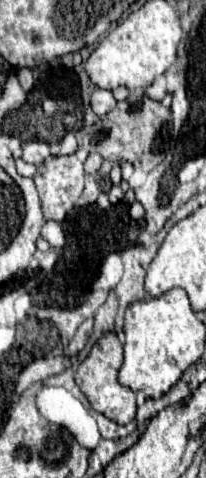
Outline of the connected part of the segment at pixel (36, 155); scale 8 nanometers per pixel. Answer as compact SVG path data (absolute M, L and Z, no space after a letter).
M32 140L32 142L24 142L22 144L22 160L40 166L46 158L50 156L50 148L46 142L40 140Z

